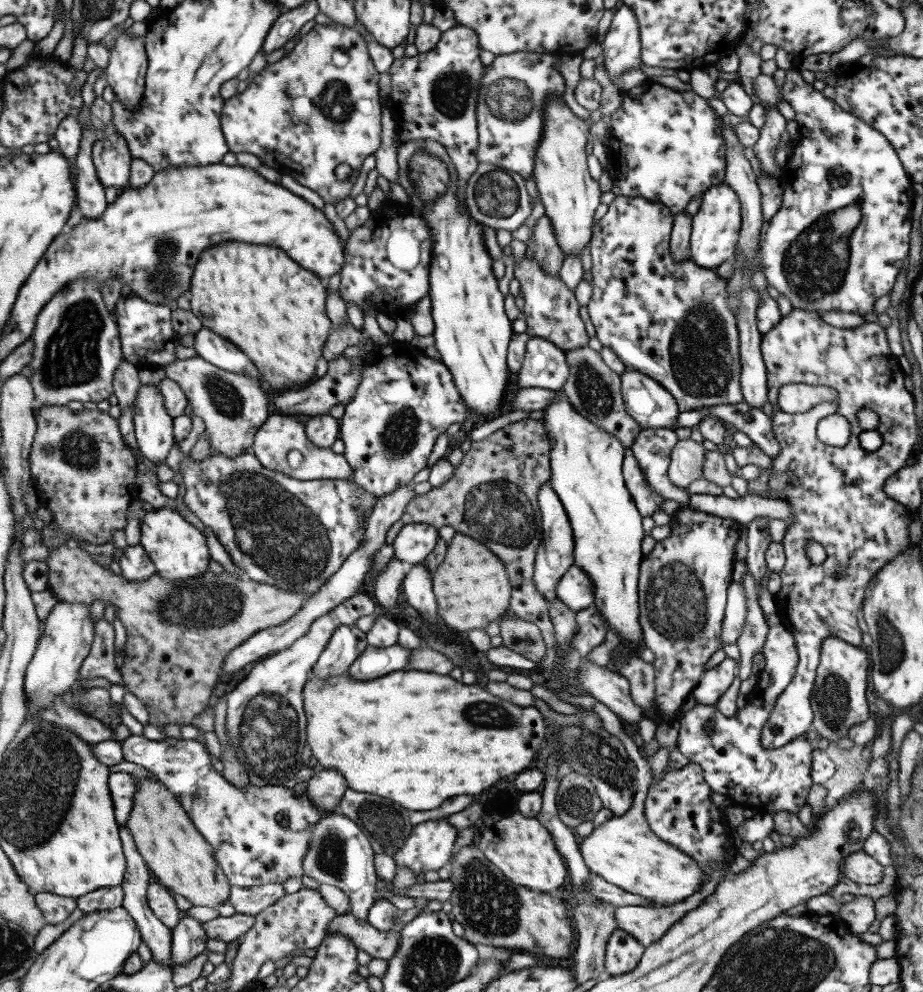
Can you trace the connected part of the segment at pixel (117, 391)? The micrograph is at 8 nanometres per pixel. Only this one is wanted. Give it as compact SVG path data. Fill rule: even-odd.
M122 359L113 376L113 393L119 400L121 410L133 406L140 387L138 368L134 363Z

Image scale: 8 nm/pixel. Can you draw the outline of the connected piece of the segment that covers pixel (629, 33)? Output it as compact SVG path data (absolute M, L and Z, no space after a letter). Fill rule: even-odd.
M621 4L616 7L613 13L611 27L608 32L600 38L603 54L601 61L608 70L608 74L612 83L619 79L627 70L639 69L639 64L642 61L642 49L639 33L639 24L634 11L626 4Z

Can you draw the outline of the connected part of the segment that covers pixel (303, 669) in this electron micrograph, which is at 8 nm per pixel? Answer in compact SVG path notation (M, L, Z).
M356 593L328 614L317 618L308 632L288 648L256 661L248 676L226 698L226 734L236 757L247 767L254 784L284 785L308 764L307 720L303 710L303 689L309 674L339 626L355 626L358 618L374 615L376 604L364 593Z

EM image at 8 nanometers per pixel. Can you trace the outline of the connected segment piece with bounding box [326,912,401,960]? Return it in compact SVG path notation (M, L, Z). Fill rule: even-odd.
M348 912L344 915L336 915L329 922L327 934L342 933L351 940L356 950L369 954L372 959L392 959L392 955L398 951L401 942L401 934L396 931L380 931L369 922L363 922Z

